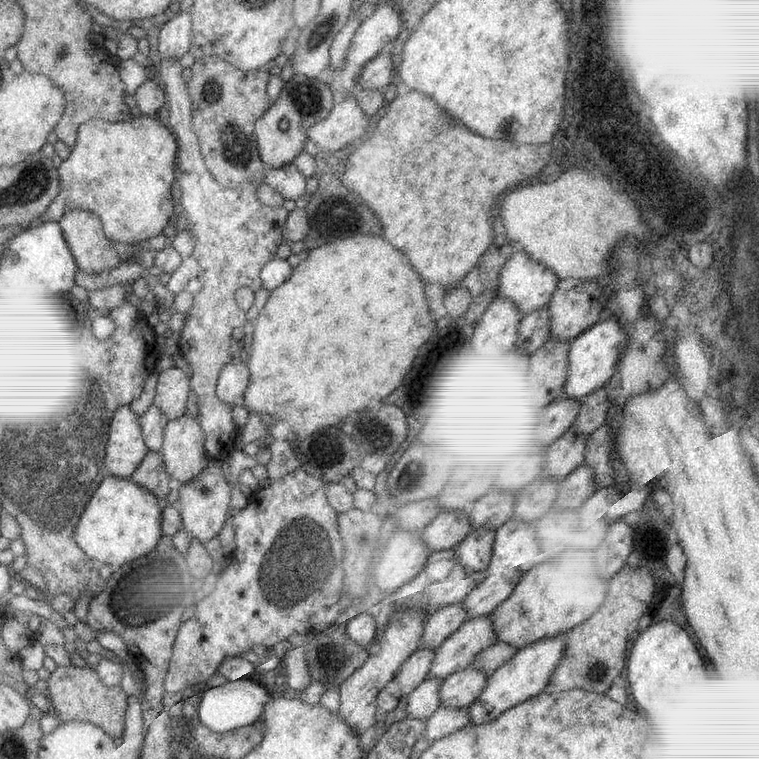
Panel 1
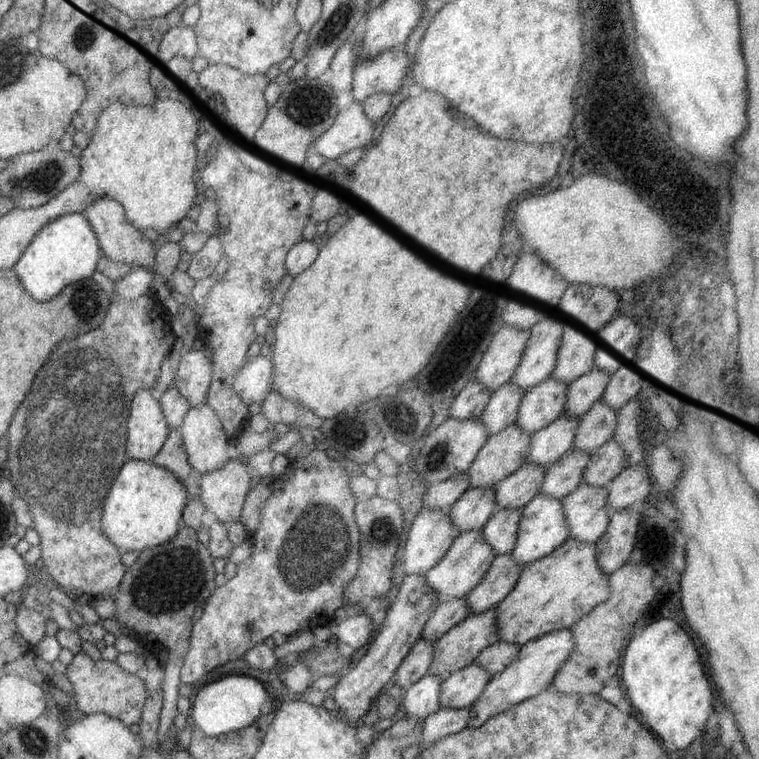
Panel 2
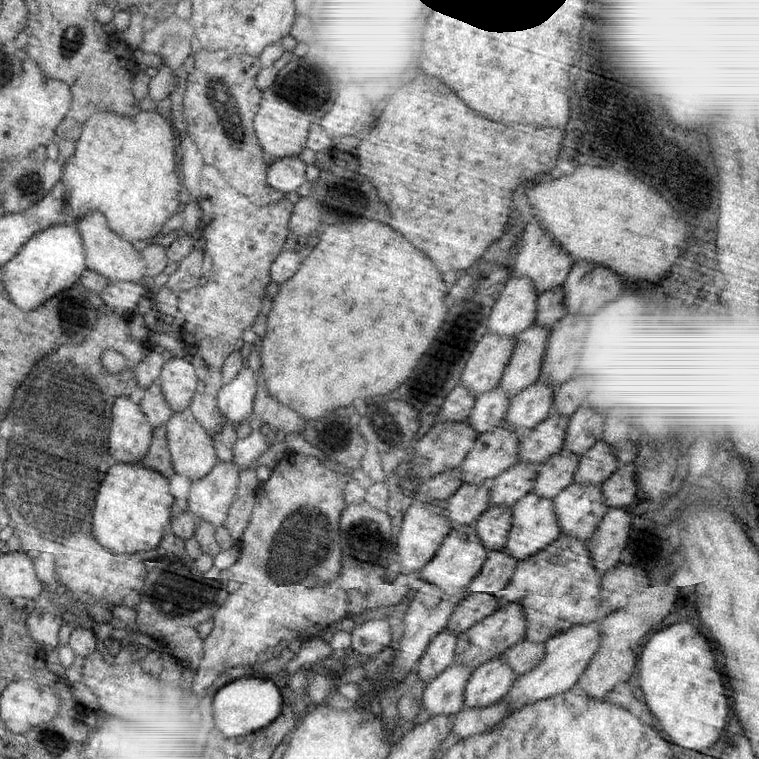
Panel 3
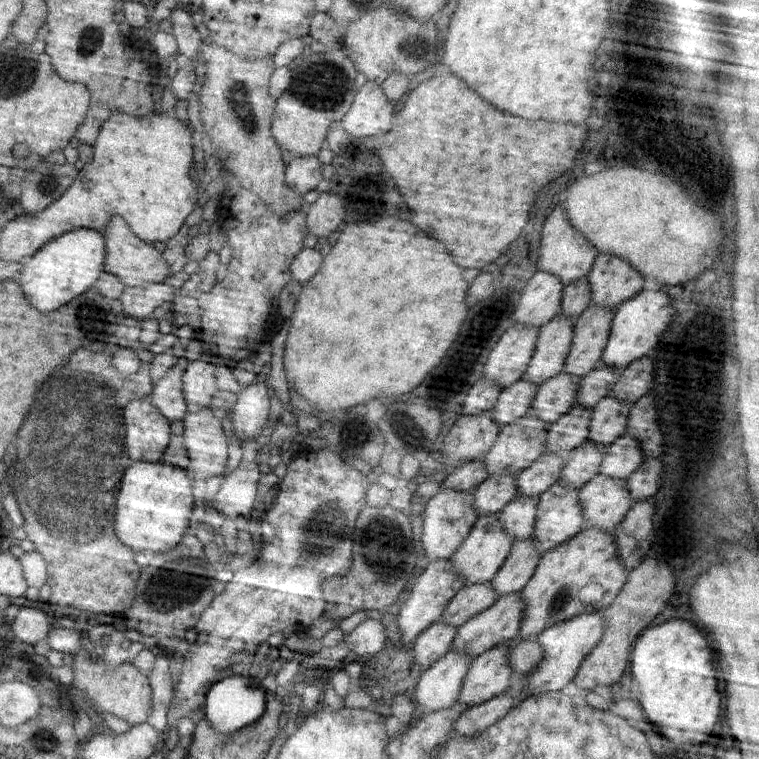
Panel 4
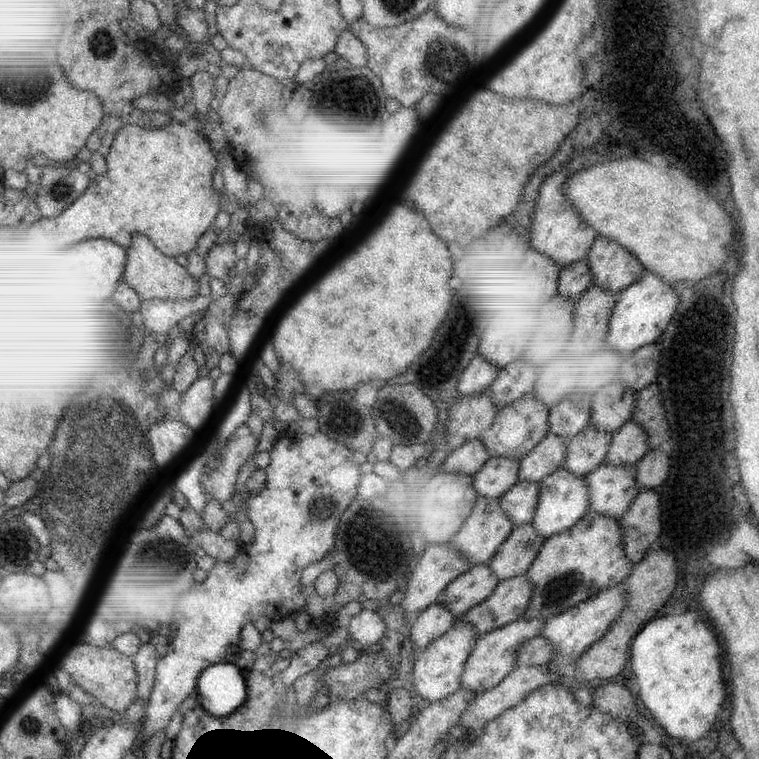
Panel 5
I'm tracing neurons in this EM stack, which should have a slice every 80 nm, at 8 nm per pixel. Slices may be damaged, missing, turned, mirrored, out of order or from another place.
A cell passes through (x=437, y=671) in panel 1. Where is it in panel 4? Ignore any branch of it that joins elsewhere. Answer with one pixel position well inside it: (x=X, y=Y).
(x=497, y=626)

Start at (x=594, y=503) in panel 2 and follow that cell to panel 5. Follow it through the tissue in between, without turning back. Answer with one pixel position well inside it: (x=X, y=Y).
(x=611, y=488)

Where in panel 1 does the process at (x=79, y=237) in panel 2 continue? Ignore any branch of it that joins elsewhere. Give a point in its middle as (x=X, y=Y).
(x=36, y=264)

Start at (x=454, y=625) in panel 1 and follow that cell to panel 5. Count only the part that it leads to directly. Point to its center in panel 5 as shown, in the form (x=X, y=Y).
(x=475, y=585)

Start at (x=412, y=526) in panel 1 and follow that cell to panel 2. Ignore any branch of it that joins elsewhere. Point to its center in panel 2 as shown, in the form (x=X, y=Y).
(x=441, y=497)

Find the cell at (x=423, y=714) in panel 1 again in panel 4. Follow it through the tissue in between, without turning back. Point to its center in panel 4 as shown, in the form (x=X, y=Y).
(x=438, y=687)

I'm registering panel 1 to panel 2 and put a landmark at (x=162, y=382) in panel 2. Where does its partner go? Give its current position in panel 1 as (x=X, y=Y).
(x=143, y=397)

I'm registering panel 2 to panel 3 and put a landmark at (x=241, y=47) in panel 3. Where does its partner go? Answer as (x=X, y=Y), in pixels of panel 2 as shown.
(x=244, y=62)

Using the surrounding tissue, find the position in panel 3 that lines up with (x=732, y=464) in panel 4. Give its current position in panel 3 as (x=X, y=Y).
(x=718, y=464)

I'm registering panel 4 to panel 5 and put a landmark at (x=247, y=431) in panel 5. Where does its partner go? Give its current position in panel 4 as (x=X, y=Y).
(x=267, y=446)

